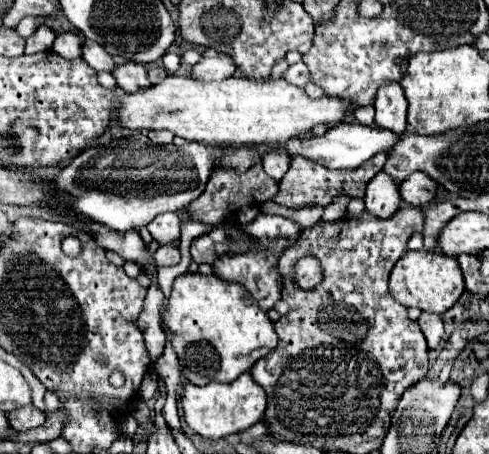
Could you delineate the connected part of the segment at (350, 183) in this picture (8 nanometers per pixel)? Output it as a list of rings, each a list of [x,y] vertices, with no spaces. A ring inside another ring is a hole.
[[[378,154],[378,158],[372,158],[370,162],[366,162],[366,166],[360,166],[358,170],[330,170],[330,168],[324,168],[324,166],[304,158],[304,156],[294,156],[288,172],[280,180],[280,190],[272,200],[276,204],[284,204],[288,208],[304,208],[310,204],[326,206],[338,194],[350,194],[354,198],[362,198],[366,184],[382,170],[384,162],[386,162],[386,156]]]

